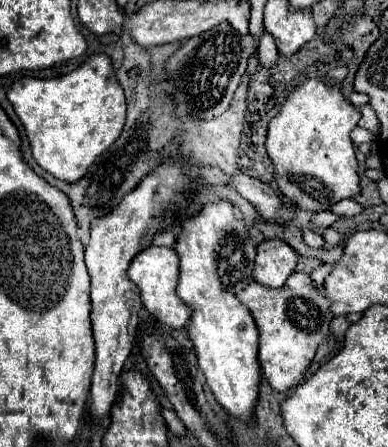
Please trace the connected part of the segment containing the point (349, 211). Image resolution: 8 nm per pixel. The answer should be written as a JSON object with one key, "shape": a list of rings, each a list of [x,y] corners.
{"shape":[[[348,198],[333,204],[329,210],[341,217],[352,217],[363,211],[364,207],[355,200]]]}

